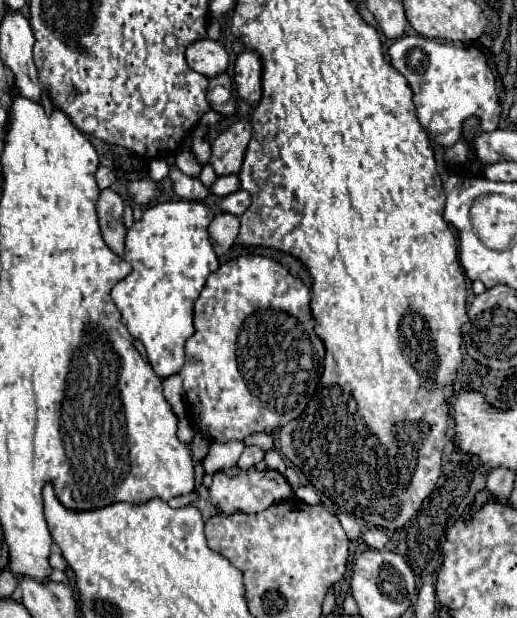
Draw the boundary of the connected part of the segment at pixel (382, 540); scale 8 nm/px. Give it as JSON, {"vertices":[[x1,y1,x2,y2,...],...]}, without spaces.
{"vertices":[[373,528,373,530,367,530,367,532,363,534,363,540,365,540,365,544,367,544,369,548,377,548,377,550,385,548,385,544,389,542,389,538,385,536,385,532,383,532,381,528]]}

